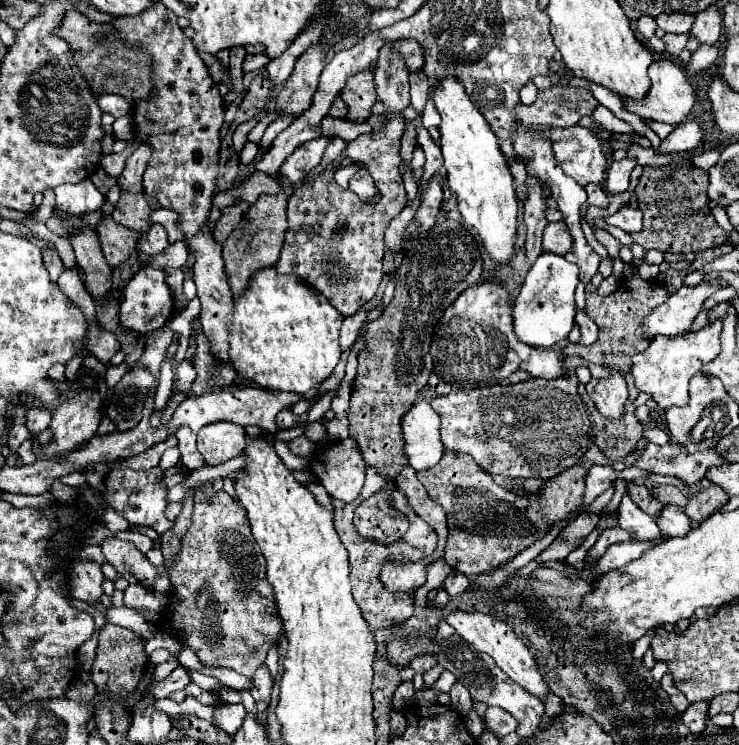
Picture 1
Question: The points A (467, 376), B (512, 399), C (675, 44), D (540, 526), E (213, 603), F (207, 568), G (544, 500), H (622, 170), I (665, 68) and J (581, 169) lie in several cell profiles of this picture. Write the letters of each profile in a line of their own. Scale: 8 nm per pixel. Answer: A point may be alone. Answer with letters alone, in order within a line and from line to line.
A
B
C
D G
E F
H
I
J

